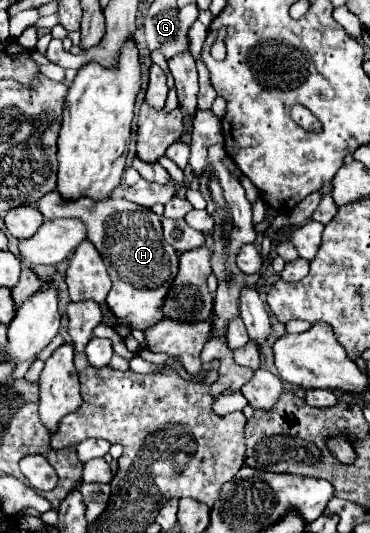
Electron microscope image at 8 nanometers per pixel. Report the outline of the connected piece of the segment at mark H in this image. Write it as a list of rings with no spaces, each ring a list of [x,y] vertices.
[[[49,192],[37,202],[37,208],[47,220],[79,218],[87,228],[87,240],[93,242],[101,258],[105,258],[113,288],[107,296],[107,306],[119,320],[127,320],[131,330],[147,330],[165,318],[163,300],[177,276],[179,256],[171,244],[165,242],[161,218],[139,204],[125,198],[77,198],[63,200],[59,192]]]

